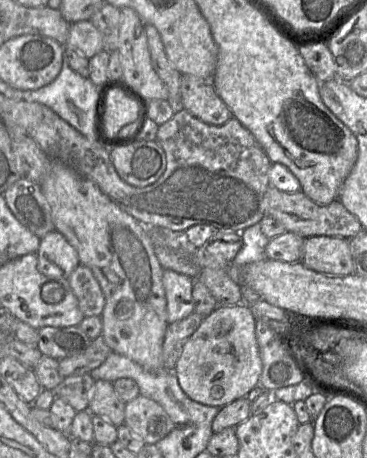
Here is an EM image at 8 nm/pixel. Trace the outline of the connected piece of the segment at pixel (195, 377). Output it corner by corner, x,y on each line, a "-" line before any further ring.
240,303
233,306
217,306
217,308
200,324
196,331
190,336
185,343
182,353
177,361
174,369
174,373
178,378
178,382
182,390
190,397
193,401
201,403
207,406
223,407
239,398
246,397
247,394
256,386
260,385
260,376
262,373
262,359
260,356
260,350
256,338
256,320
251,312
250,306

